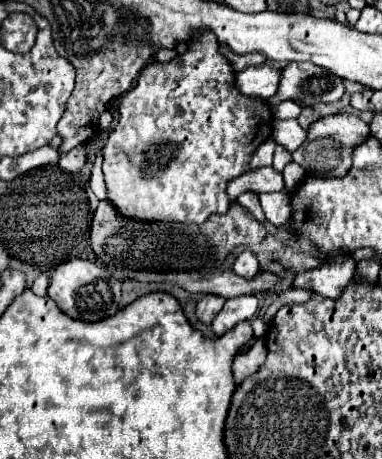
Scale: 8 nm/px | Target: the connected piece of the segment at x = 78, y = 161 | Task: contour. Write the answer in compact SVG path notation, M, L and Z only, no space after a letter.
M73 148L61 158L61 168L67 172L79 172L85 166L85 148Z

